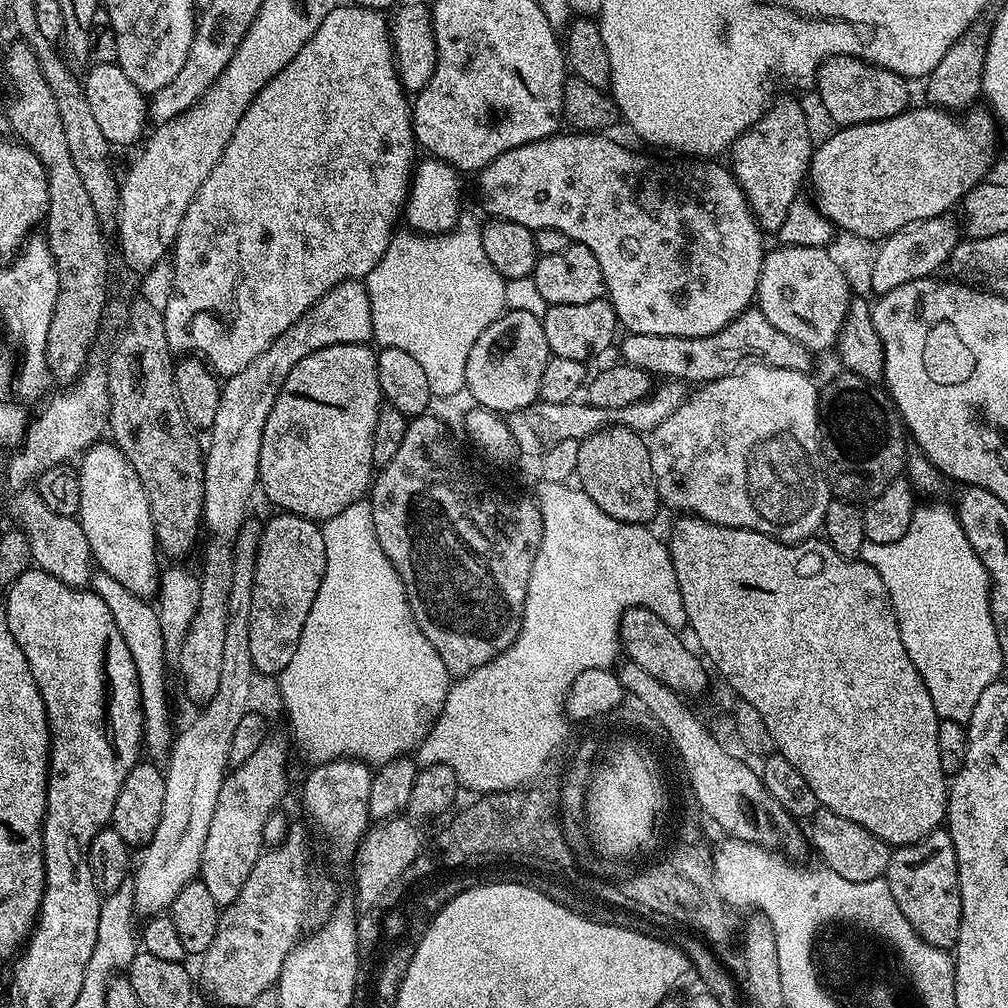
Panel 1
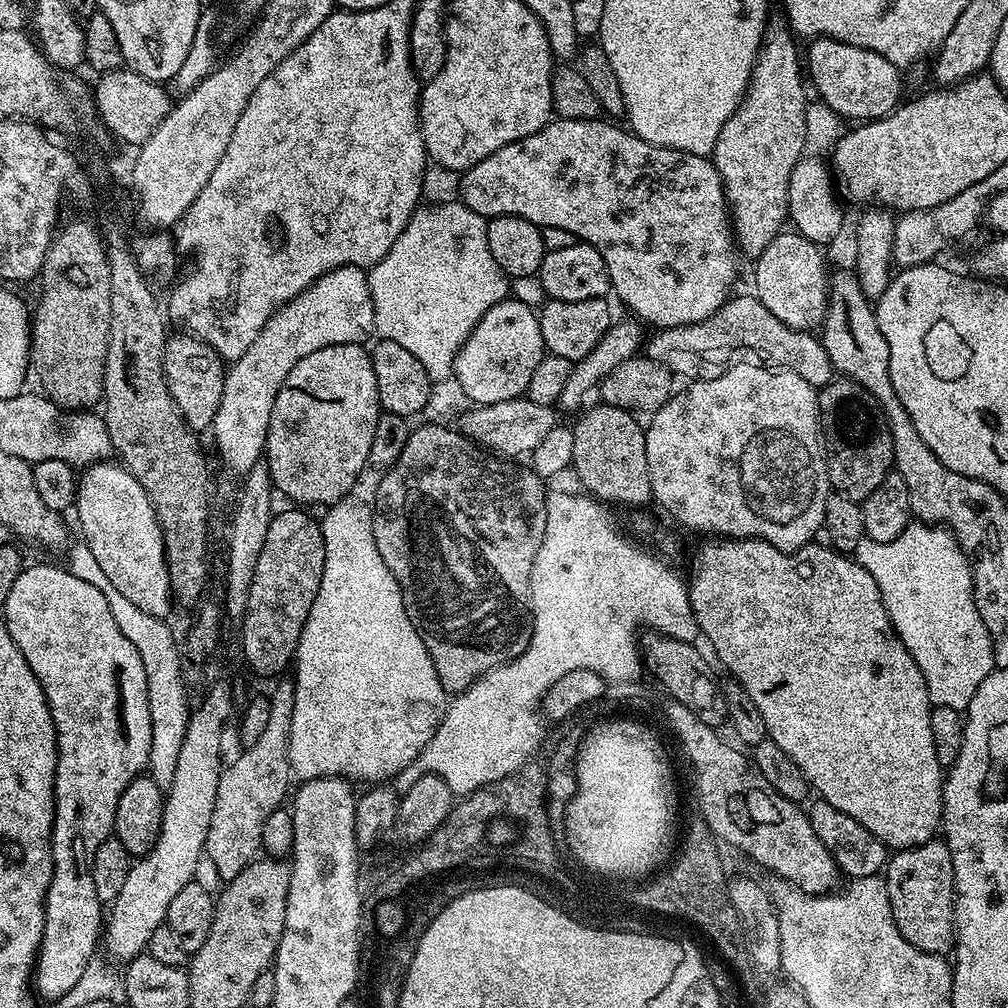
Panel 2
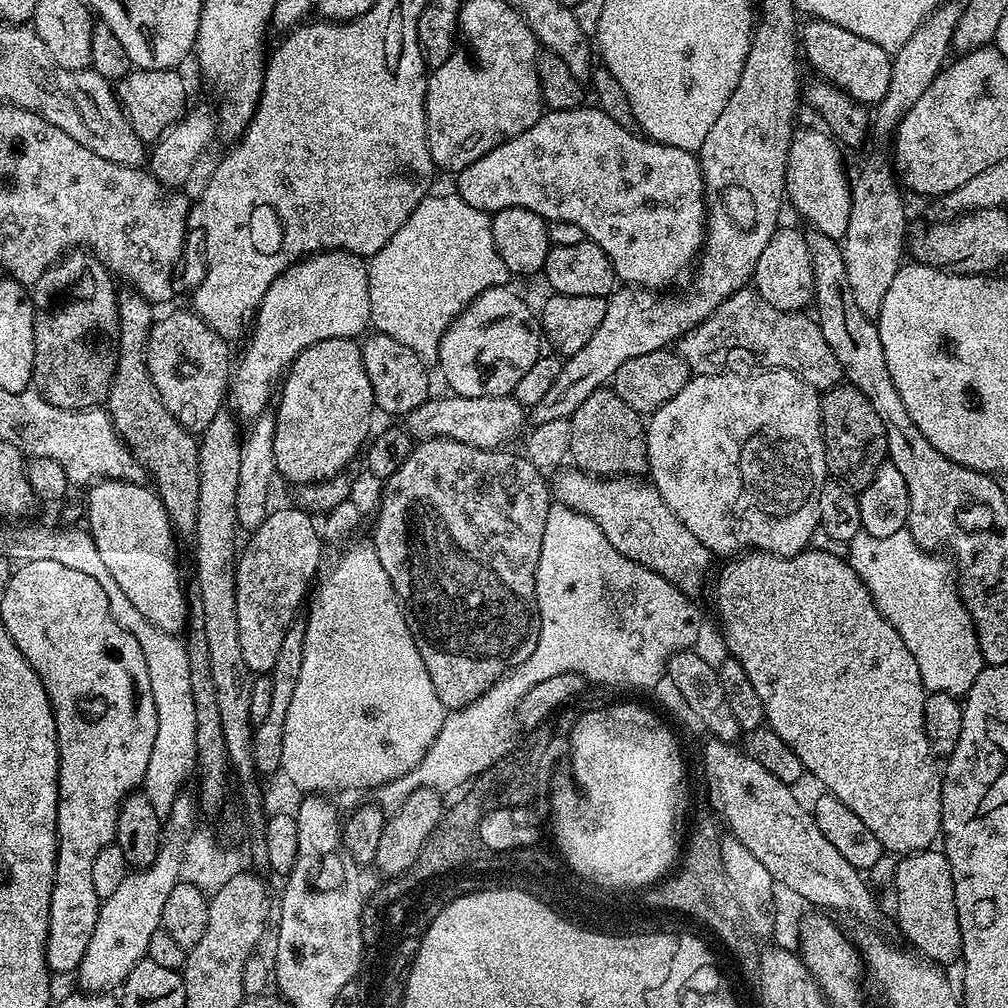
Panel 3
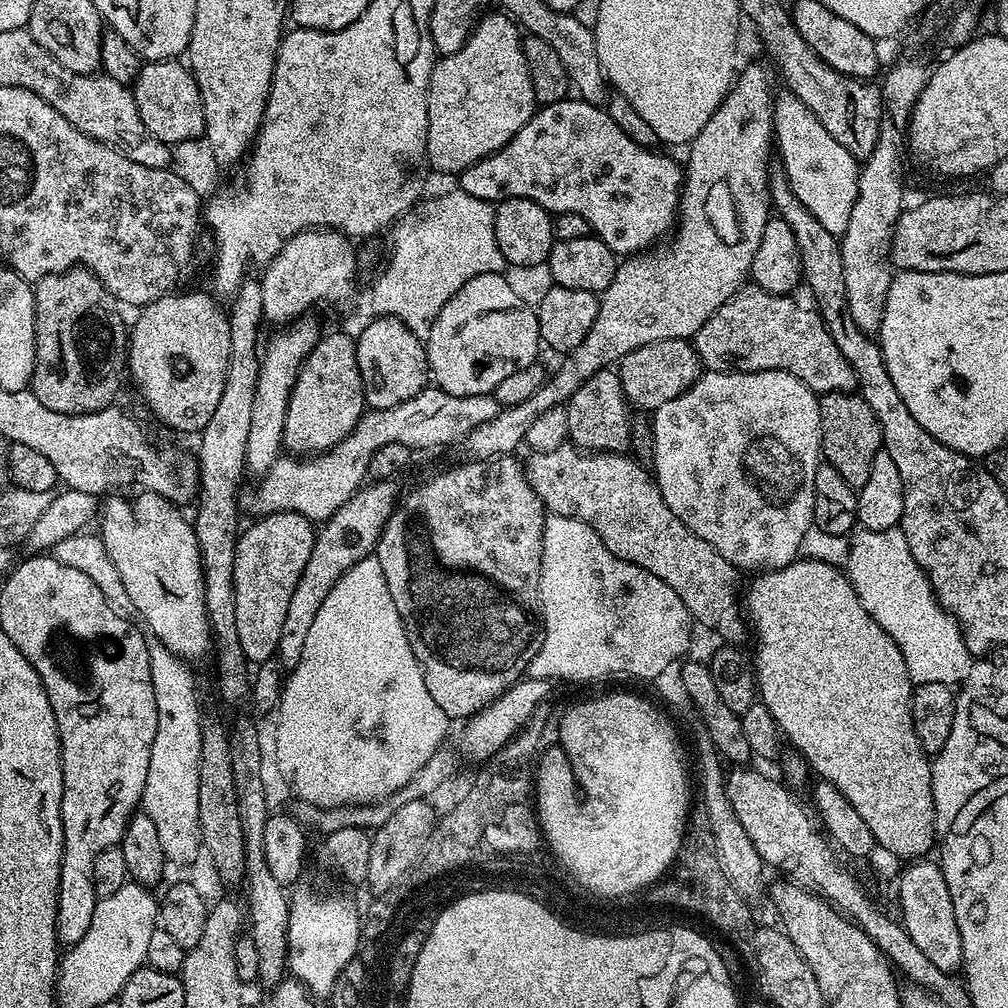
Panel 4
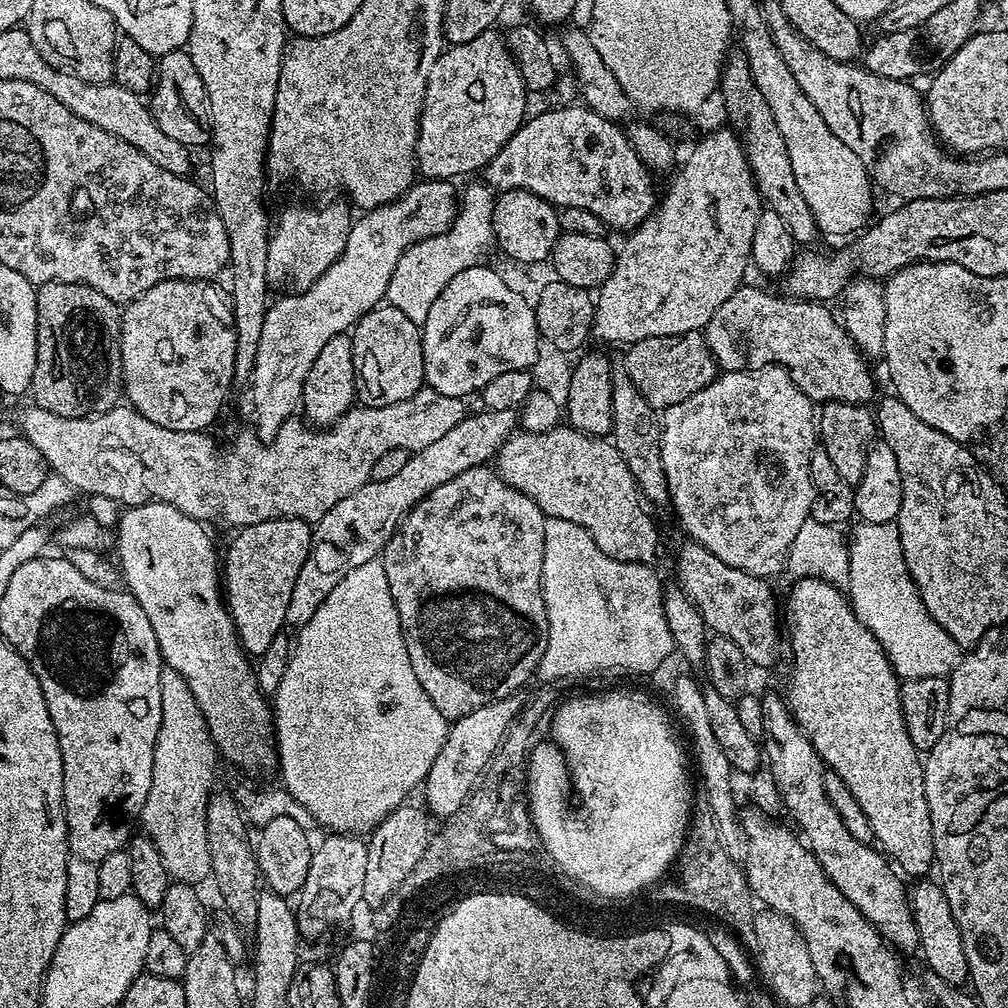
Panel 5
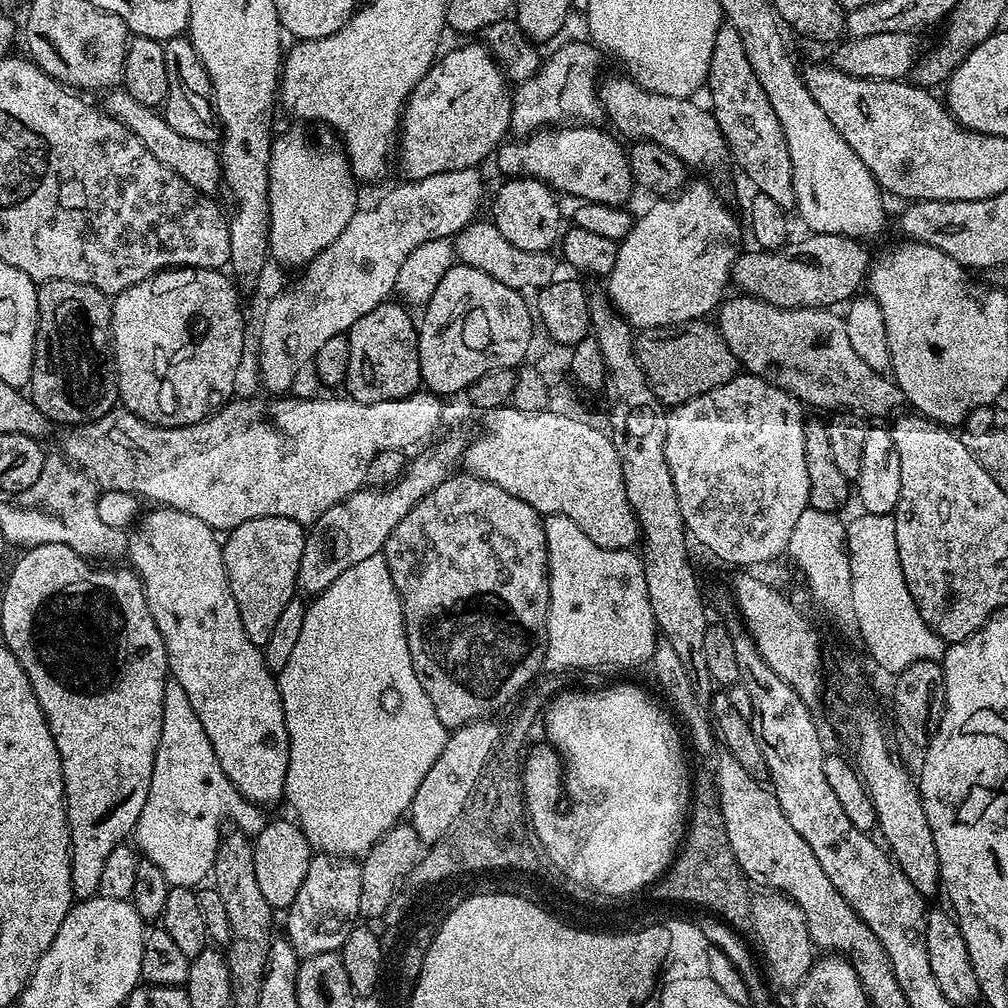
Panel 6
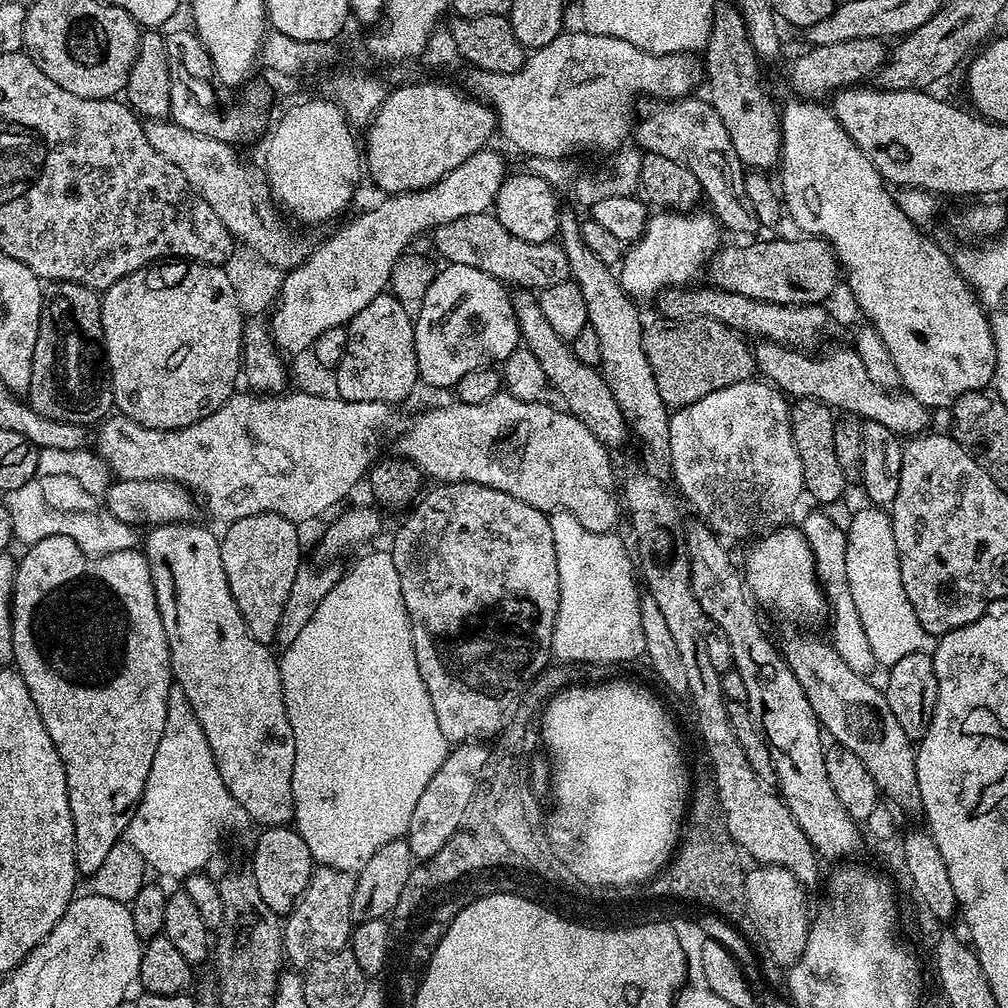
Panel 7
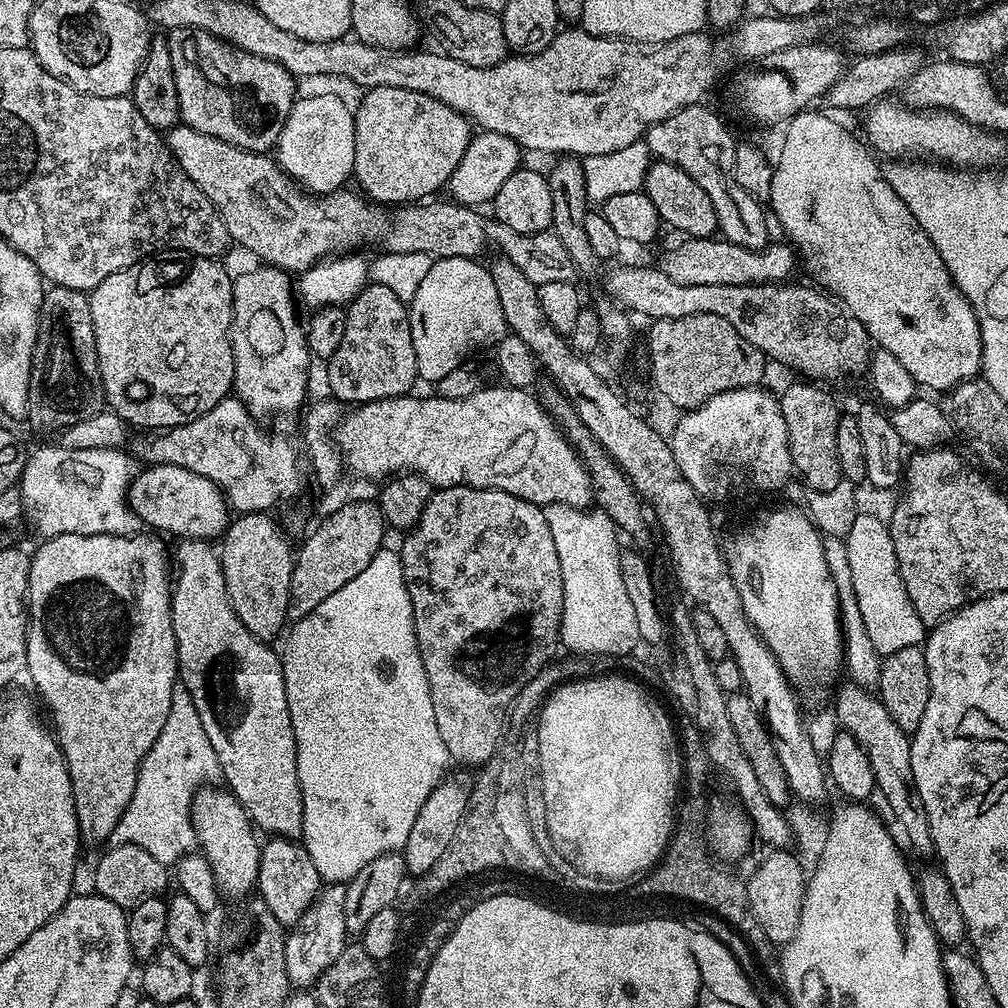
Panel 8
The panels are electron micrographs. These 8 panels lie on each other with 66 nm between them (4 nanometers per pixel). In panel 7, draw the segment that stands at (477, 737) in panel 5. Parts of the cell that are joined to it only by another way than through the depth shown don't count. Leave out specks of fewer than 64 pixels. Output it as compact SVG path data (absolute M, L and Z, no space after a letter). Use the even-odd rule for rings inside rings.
M480 742L457 744L449 751L447 758L438 766L438 774L430 778L426 790L422 790L422 798L418 798L418 806L414 806L414 814L410 814L410 826L406 837L413 857L417 861L428 861L440 850L458 830L474 795L475 787L486 765L489 749Z

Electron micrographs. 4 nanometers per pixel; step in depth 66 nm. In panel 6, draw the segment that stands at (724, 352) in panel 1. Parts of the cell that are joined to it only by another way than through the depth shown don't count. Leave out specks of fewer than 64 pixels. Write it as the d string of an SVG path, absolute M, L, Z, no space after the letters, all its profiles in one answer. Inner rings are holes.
M729 295L721 303L718 309L718 327L724 345L732 351L745 373L769 380L774 386L795 396L801 405L809 409L832 408L831 410L854 412L857 416L871 418L891 417L903 409L900 407L905 407L904 395L895 379L870 370L870 366L866 366L866 362L858 358L854 346L850 346L850 337L846 335L843 315L836 313L835 316L835 311L826 308L776 308L764 300L757 300L755 296L735 295Z

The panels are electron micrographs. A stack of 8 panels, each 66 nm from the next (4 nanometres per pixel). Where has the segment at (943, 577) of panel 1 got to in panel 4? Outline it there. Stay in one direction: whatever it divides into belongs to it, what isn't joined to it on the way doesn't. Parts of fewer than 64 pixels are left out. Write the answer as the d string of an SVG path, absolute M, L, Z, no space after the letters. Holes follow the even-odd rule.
M897 526L886 531L855 529L849 537L846 574L867 613L894 639L906 660L912 682L942 682L959 685L971 670L974 657L966 650L966 642L958 622L941 608L929 584L929 578L914 562L905 534Z

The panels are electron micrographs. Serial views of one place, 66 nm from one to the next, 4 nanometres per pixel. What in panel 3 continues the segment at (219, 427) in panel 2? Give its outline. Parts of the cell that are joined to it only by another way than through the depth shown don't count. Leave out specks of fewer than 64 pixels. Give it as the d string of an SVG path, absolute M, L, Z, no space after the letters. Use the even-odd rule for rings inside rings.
M343 250L314 252L283 272L270 290L266 290L260 307L256 309L252 337L250 332L244 357L237 368L235 365L230 380L230 400L236 403L239 419L252 422L269 411L278 381L302 350L326 342L326 338L350 340L359 337L359 332L369 327L370 318L365 257Z

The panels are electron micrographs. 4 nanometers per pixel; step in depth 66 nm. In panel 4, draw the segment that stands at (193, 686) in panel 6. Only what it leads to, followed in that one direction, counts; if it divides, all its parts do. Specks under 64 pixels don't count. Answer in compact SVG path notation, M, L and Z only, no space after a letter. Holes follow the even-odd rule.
M141 491L137 500L127 500L124 496L127 495L109 495L103 501L98 516L98 535L106 546L106 554L110 554L110 562L118 566L122 586L126 586L126 594L130 594L135 615L140 615L148 623L147 631L152 631L151 635L176 656L182 656L188 662L200 660L207 652L213 651L214 637L208 611L204 608L204 567L200 561L200 547L193 521L189 517L187 520L175 503L153 492Z

